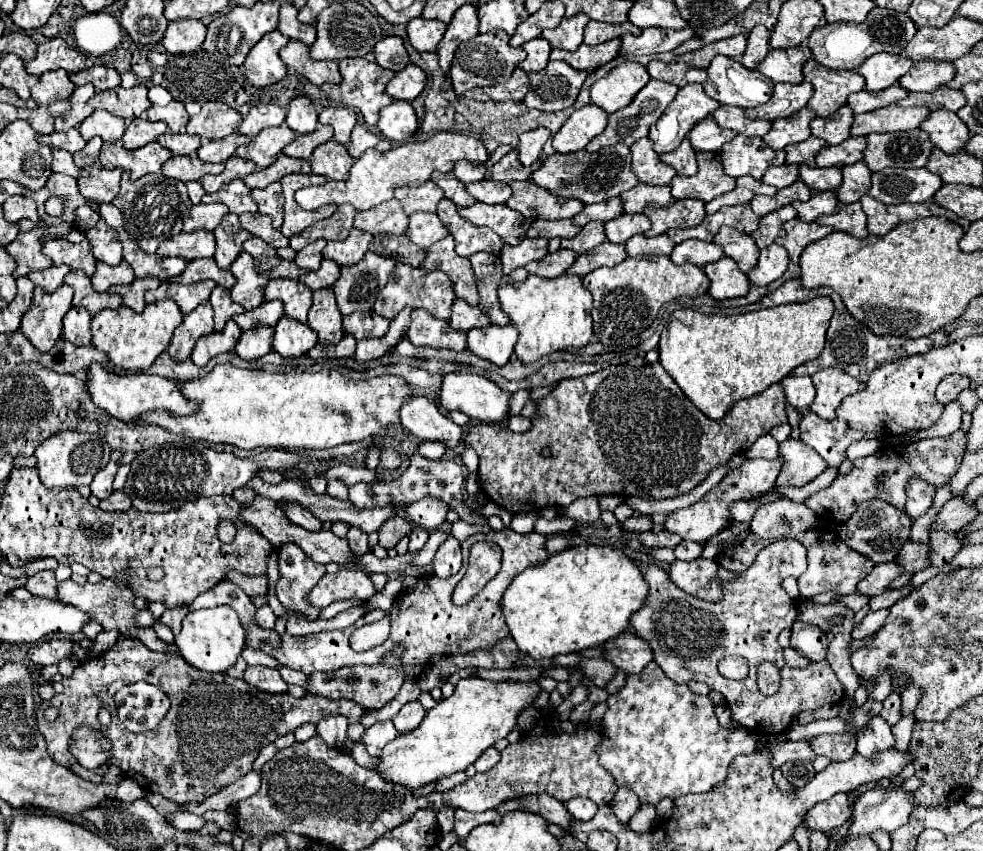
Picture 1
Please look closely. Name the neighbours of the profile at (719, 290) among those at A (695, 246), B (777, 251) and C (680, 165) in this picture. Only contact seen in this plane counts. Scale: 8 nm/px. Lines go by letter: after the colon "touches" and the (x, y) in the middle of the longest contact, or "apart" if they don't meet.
A: touches (712, 261)
B: touches (749, 280)
C: apart

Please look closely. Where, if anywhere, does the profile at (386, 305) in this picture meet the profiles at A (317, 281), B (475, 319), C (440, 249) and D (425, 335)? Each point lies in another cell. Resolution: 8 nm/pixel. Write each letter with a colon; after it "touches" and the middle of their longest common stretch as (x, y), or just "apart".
A: apart
B: touches (450, 308)
C: touches (446, 274)
D: touches (430, 313)

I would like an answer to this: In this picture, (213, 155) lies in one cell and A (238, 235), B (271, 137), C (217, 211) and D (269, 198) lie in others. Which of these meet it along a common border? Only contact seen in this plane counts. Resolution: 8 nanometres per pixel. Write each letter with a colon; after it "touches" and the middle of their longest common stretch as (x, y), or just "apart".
A: apart
B: touches (242, 145)
C: apart
D: apart

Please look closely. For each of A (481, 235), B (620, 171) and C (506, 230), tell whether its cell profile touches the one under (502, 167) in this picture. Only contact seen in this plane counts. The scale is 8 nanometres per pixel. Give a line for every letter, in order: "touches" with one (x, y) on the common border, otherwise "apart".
A: apart
B: touches (534, 170)
C: apart

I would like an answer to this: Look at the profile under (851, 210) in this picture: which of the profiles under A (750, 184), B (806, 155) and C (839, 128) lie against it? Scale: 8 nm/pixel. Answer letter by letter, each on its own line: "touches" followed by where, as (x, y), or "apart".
A: apart
B: apart
C: apart

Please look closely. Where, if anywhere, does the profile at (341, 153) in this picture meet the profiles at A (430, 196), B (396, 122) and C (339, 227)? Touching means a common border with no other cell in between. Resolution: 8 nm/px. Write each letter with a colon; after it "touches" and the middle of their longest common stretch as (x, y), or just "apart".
A: apart
B: apart
C: apart

